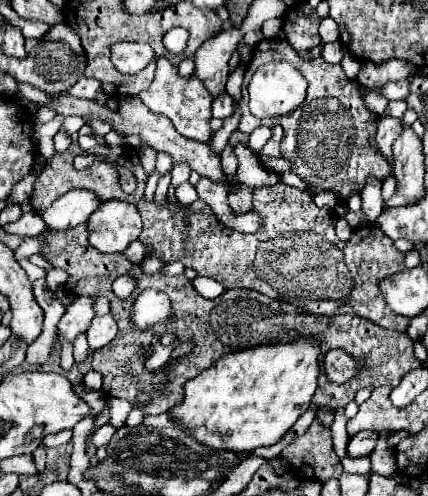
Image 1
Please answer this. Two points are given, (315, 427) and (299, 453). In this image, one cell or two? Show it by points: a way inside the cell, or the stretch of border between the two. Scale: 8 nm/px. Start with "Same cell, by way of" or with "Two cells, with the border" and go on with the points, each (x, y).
Same cell, by way of (307, 438)

